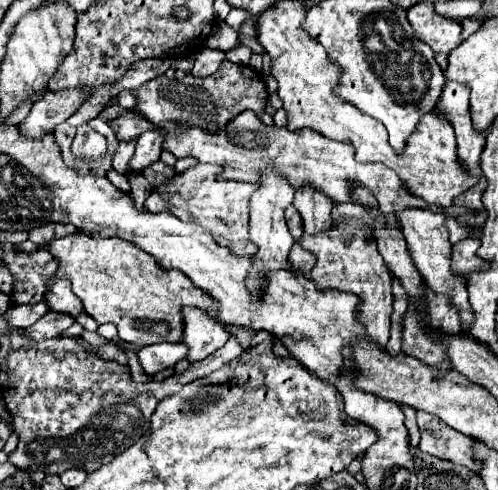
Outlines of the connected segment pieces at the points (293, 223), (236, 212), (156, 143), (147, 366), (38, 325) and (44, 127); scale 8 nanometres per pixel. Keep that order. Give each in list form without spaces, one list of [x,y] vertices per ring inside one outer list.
[[[296,207],[288,209],[286,213],[286,219],[288,219],[288,225],[290,225],[290,233],[294,237],[294,241],[300,241],[302,239],[302,219],[300,219],[300,213],[296,211]]]
[[[198,163],[196,167],[176,175],[162,187],[154,187],[148,201],[146,209],[152,213],[160,211],[170,211],[170,203],[176,207],[184,207],[194,219],[204,223],[204,229],[210,231],[210,235],[224,247],[230,247],[236,255],[254,255],[256,245],[250,241],[248,233],[248,219],[250,219],[250,195],[259,188],[258,183],[218,183],[218,177],[224,167],[220,165],[210,165],[210,163]]]
[[[146,131],[140,135],[136,143],[136,153],[130,163],[130,173],[140,173],[144,167],[148,167],[152,161],[160,159],[162,153],[164,135],[158,131]]]
[[[156,343],[138,349],[140,365],[148,375],[172,369],[178,361],[186,359],[186,355],[188,355],[186,343]]]
[[[48,311],[44,317],[40,317],[34,325],[24,329],[24,335],[30,337],[32,341],[42,341],[42,339],[52,339],[58,337],[62,331],[66,331],[74,319],[70,315],[60,315],[56,311]]]
[[[60,91],[44,95],[44,99],[36,101],[30,109],[30,115],[20,123],[20,135],[28,139],[40,139],[46,133],[52,133],[56,125],[64,123],[84,101],[88,91]]]

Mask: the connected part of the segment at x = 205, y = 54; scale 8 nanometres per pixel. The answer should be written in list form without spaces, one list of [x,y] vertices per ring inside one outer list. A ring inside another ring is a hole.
[[[204,47],[198,57],[196,57],[196,63],[194,67],[190,69],[192,75],[200,75],[200,77],[206,77],[206,75],[212,75],[220,69],[220,65],[224,63],[226,59],[226,53],[220,51],[220,49],[208,49]]]

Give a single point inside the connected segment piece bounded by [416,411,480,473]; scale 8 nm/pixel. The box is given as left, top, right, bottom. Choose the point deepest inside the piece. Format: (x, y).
(437, 439)

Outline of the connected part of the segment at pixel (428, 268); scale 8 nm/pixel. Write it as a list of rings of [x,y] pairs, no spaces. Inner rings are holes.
[[[412,209],[412,211],[398,213],[398,221],[402,225],[402,233],[408,243],[408,251],[412,251],[412,259],[416,259],[416,267],[420,267],[420,273],[426,279],[426,287],[434,293],[444,293],[452,299],[450,303],[460,313],[462,329],[468,331],[470,323],[474,321],[474,313],[468,303],[466,279],[452,271],[452,243],[448,241],[448,231],[446,231],[444,219],[446,219],[444,215],[436,215],[436,213],[424,211],[424,209]]]

